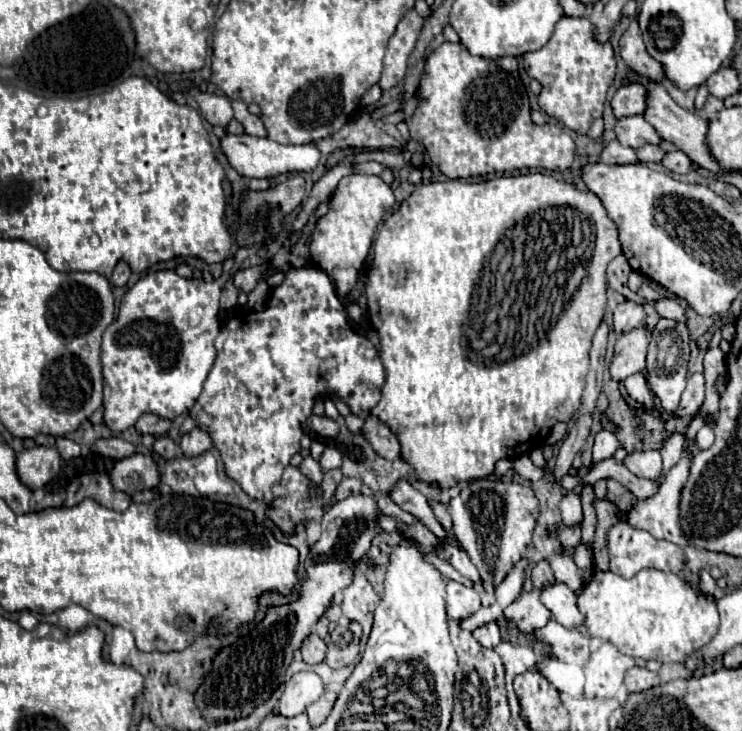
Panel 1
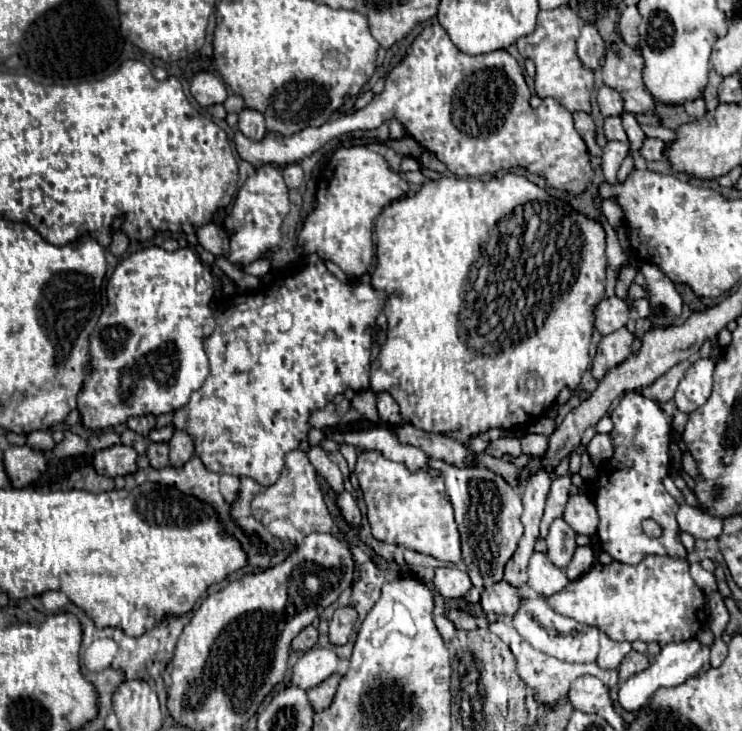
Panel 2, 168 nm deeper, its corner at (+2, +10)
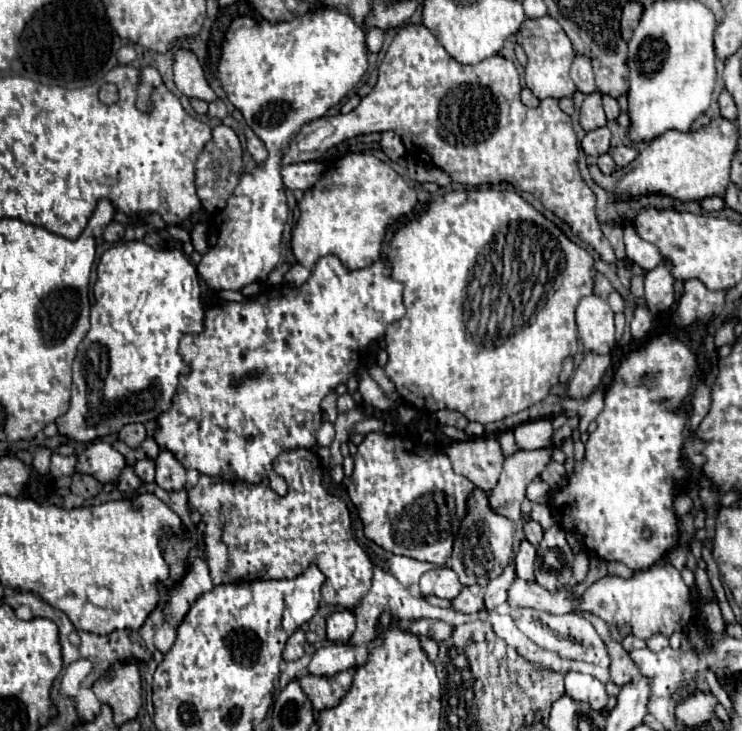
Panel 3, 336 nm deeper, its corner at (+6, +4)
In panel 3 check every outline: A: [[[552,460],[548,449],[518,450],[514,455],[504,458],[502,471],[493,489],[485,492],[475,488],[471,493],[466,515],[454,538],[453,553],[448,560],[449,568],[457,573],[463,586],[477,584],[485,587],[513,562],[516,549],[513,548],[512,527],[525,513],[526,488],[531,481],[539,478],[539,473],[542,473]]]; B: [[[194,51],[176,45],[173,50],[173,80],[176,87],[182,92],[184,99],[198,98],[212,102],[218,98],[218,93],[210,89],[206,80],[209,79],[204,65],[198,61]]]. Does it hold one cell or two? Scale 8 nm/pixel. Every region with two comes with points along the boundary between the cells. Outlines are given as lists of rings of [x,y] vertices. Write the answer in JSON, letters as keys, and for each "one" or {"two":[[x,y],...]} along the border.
{"A":{"two":[[489,492],[487,495],[489,507],[495,513],[501,514],[513,522]]},"B":"one"}

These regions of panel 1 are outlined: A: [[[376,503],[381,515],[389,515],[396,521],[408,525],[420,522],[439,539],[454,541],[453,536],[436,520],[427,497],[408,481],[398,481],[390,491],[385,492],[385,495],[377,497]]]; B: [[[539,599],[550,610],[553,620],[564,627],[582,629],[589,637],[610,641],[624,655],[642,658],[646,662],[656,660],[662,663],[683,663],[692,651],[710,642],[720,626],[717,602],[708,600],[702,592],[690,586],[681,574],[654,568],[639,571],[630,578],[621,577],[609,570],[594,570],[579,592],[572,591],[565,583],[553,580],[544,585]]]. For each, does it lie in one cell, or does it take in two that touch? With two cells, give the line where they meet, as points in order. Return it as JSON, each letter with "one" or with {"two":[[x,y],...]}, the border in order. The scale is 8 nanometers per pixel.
{"A":{"two":[[390,491],[390,497],[418,521]]},"B":{"two":[[577,592],[575,604],[583,616],[582,628]]}}

